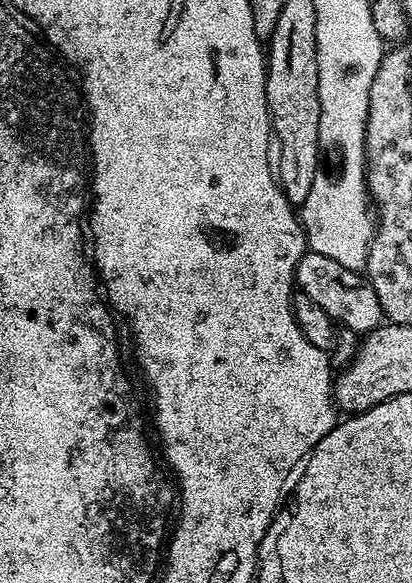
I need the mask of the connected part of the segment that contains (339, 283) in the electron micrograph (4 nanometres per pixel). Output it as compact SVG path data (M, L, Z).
M310 250L304 252L301 262L297 262L295 282L298 291L307 295L317 306L321 306L336 325L358 334L366 334L384 323L381 302L377 302L377 294L370 282L360 273L341 266L341 262L325 258L325 254L317 254Z

